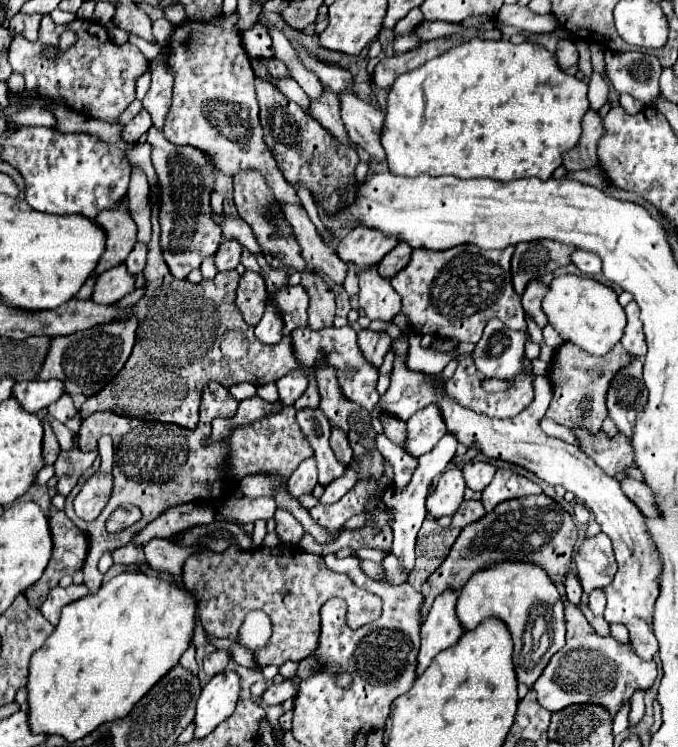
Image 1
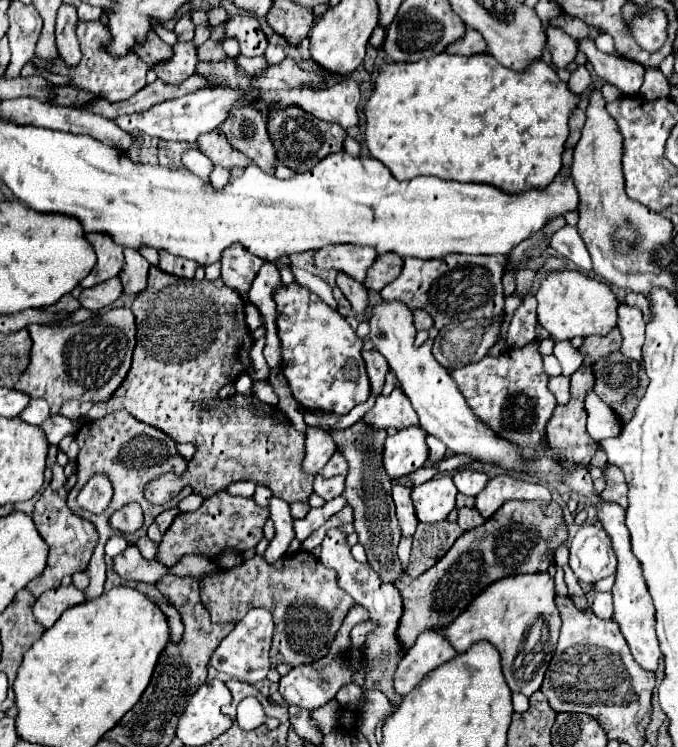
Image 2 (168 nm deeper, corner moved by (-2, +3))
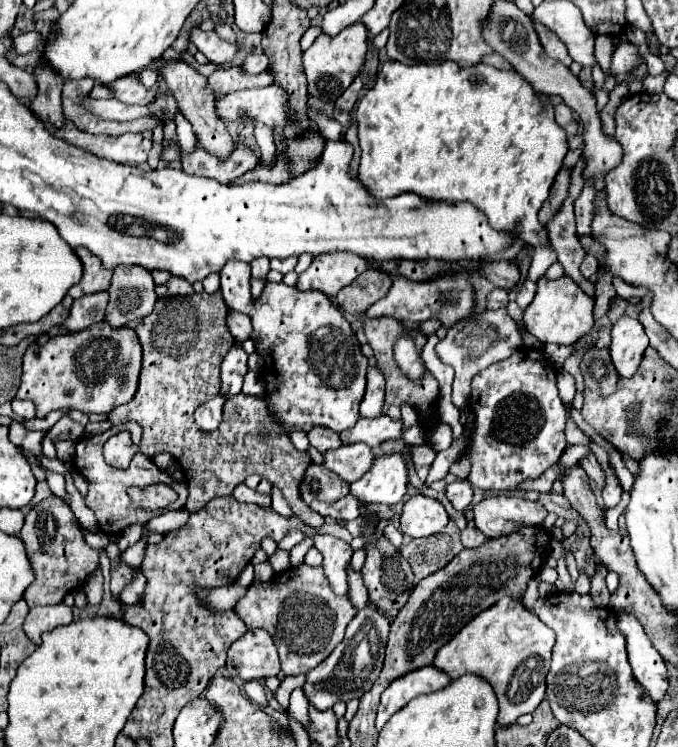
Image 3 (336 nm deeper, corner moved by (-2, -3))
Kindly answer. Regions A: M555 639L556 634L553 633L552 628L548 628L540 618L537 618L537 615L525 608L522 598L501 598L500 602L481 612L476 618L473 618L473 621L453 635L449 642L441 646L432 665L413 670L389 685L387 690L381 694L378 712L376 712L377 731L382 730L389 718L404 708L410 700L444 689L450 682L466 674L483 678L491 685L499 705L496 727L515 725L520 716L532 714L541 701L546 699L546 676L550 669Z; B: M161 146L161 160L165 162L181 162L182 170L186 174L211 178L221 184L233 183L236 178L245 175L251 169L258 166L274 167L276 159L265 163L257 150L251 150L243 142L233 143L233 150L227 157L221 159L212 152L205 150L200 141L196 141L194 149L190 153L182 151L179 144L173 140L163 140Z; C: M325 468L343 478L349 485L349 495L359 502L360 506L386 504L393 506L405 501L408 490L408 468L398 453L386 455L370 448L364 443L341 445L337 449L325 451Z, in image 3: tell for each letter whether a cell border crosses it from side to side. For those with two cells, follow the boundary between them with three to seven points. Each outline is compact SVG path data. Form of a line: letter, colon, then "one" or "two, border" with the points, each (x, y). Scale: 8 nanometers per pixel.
A: two, border (432, 665), (440, 669), (452, 680)
B: one
C: two, border (377, 452), (373, 458), (372, 466), (350, 485)

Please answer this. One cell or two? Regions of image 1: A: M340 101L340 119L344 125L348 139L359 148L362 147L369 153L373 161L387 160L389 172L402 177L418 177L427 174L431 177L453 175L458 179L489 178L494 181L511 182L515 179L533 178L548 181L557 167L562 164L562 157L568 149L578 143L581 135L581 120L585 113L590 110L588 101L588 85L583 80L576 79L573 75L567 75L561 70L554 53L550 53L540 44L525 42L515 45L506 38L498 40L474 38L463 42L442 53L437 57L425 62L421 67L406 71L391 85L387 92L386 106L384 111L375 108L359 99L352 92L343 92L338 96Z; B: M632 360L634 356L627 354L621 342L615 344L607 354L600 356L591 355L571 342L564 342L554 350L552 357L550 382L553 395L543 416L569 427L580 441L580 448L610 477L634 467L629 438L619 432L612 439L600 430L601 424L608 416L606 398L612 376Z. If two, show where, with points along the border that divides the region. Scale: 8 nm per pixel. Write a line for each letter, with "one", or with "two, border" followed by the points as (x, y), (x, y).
A: two, border (384, 111), (382, 124), (379, 127), (379, 141), (386, 158)
B: two, border (599, 429), (594, 435), (583, 429), (572, 430)

